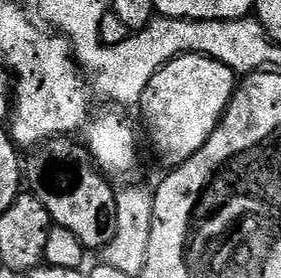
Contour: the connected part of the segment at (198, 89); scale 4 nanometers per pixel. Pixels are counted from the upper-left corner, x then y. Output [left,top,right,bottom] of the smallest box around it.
[139,54,235,166]

